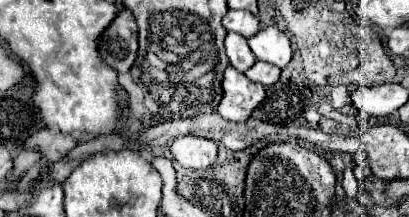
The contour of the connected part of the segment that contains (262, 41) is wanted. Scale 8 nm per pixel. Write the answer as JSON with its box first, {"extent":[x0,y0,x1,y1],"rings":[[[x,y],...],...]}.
{"extent":[249,26,293,68],"rings":[[[267,26],[255,36],[251,36],[249,48],[253,50],[257,60],[275,64],[277,68],[285,68],[291,62],[291,54],[293,54],[289,36],[277,26]]]}

